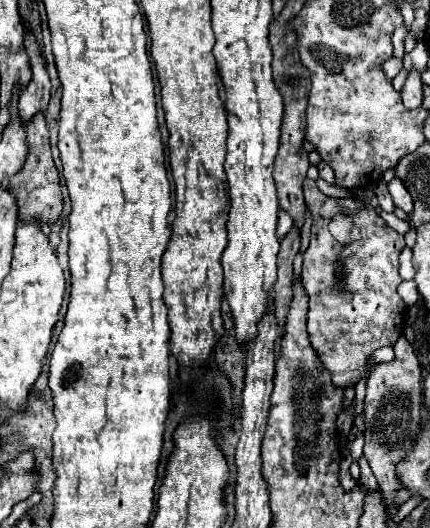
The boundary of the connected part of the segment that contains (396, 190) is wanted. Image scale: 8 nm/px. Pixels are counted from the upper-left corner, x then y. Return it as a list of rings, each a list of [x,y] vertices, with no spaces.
[[[393,178],[393,180],[389,182],[389,192],[391,192],[393,202],[395,202],[397,208],[405,210],[407,214],[413,212],[413,198],[411,198],[411,194],[407,192],[407,188],[403,186],[403,182],[401,182],[399,178]]]

